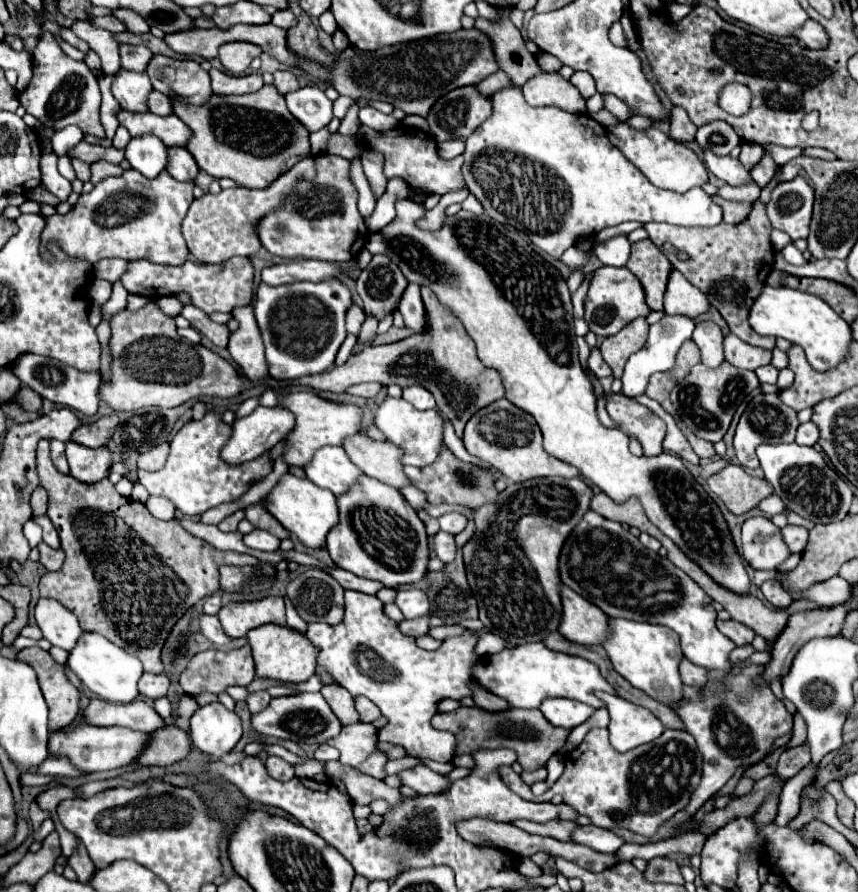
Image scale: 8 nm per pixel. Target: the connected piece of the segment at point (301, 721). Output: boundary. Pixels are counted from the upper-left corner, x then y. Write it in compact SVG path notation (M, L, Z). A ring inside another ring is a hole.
M294 693L288 697L276 697L270 701L270 705L264 711L252 715L252 727L264 735L290 739L296 743L308 743L308 745L320 745L340 735L342 731L340 719L334 715L334 711L328 707L328 703L320 693Z

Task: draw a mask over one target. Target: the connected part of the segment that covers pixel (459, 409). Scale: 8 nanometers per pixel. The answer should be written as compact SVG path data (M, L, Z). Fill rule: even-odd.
M422 287L422 301L426 307L426 329L422 333L414 333L390 345L366 345L360 353L350 355L350 359L342 367L334 367L328 373L312 377L308 375L294 383L334 393L342 393L348 387L364 381L400 385L402 389L410 385L422 385L434 395L438 411L454 425L456 435L462 437L466 421L478 409L504 397L504 387L500 375L494 369L482 365L476 355L476 345L464 331L462 323L438 303L436 295L432 295L432 289Z

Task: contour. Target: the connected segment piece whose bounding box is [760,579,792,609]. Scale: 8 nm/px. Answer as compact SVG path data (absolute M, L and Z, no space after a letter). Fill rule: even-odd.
M772 579L772 581L764 581L762 583L762 593L764 593L764 597L772 603L772 605L776 605L776 607L788 607L790 603L792 603L792 597L788 595L788 591L776 581L776 579Z

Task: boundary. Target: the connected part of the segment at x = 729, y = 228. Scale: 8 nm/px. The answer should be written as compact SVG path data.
M762 201L752 203L750 215L736 225L720 223L716 227L676 227L668 223L646 223L644 229L648 231L648 239L662 249L664 243L672 243L676 249L686 251L690 255L688 263L674 263L674 267L704 295L708 297L710 305L714 305L720 315L726 319L730 331L738 335L742 341L774 349L774 337L758 335L748 323L748 311L760 291L766 285L766 277L774 269L774 247L770 241L772 225L766 217L766 205Z

